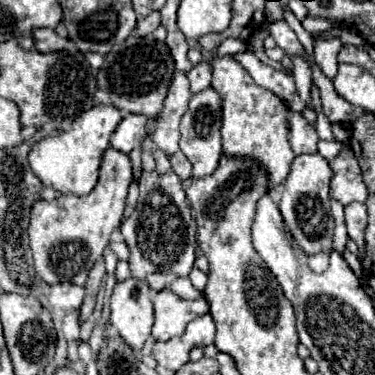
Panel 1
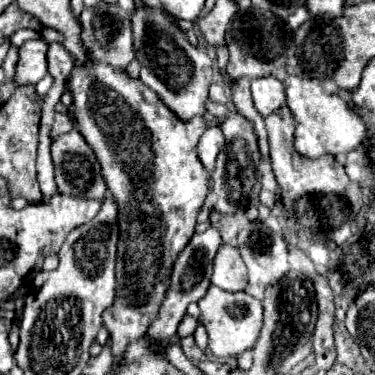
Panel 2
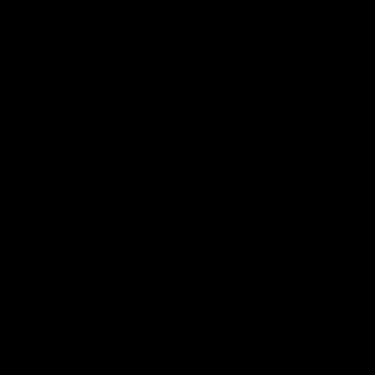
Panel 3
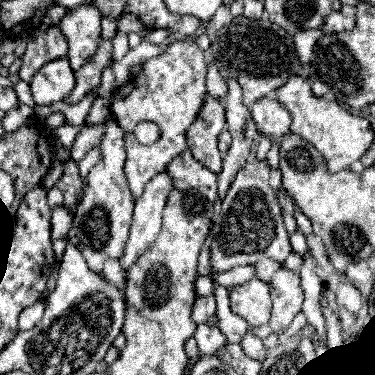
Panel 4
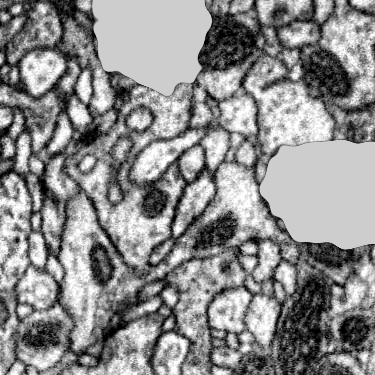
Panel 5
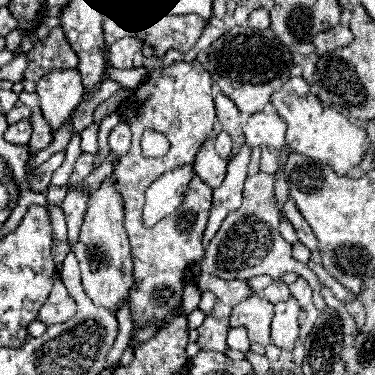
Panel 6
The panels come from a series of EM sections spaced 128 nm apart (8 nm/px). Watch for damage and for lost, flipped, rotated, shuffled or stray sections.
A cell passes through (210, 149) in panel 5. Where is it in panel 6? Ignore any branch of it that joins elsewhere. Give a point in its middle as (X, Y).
(232, 120)

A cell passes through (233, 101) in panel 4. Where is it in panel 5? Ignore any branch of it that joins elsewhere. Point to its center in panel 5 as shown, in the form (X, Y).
(196, 198)

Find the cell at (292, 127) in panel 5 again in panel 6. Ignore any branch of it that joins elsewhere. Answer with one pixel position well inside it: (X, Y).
(321, 133)

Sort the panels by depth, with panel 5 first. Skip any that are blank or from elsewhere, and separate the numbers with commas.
5, 6, 4, 1, 2

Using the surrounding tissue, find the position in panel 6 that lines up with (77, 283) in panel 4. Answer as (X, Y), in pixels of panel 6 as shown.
(79, 292)

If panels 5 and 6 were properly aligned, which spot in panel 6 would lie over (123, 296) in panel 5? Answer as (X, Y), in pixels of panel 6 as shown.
(148, 316)

